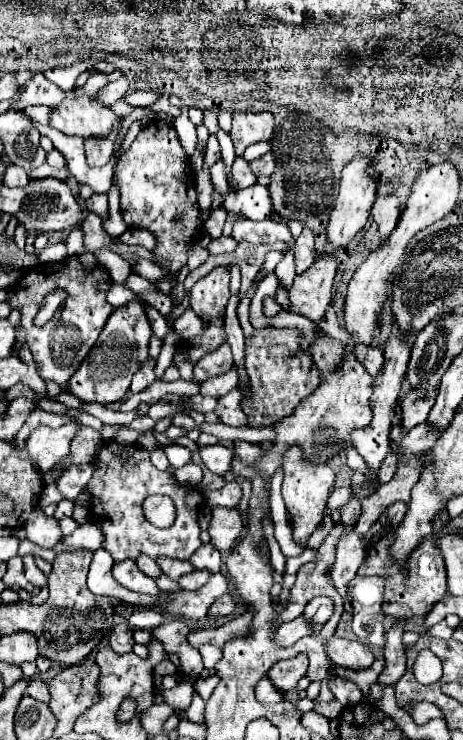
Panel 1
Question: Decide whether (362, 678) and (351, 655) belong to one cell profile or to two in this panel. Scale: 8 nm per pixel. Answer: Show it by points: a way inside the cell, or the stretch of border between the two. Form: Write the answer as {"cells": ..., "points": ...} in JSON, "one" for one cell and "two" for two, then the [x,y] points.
{"cells":"two","points":[[330,663],[336,664],[338,667],[348,668],[352,671],[359,671],[369,668],[369,666],[373,664],[377,657]]}

